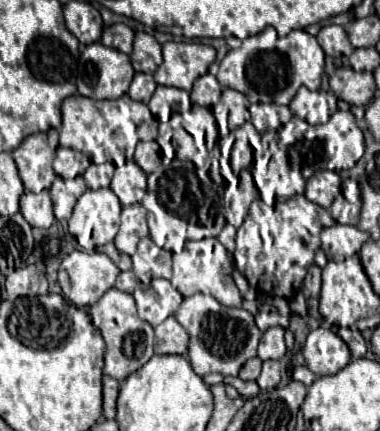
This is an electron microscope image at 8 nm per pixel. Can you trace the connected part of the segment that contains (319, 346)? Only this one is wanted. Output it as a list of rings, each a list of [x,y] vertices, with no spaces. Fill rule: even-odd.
[[[312,329],[302,347],[306,367],[316,375],[334,375],[350,363],[348,345],[330,329]]]

